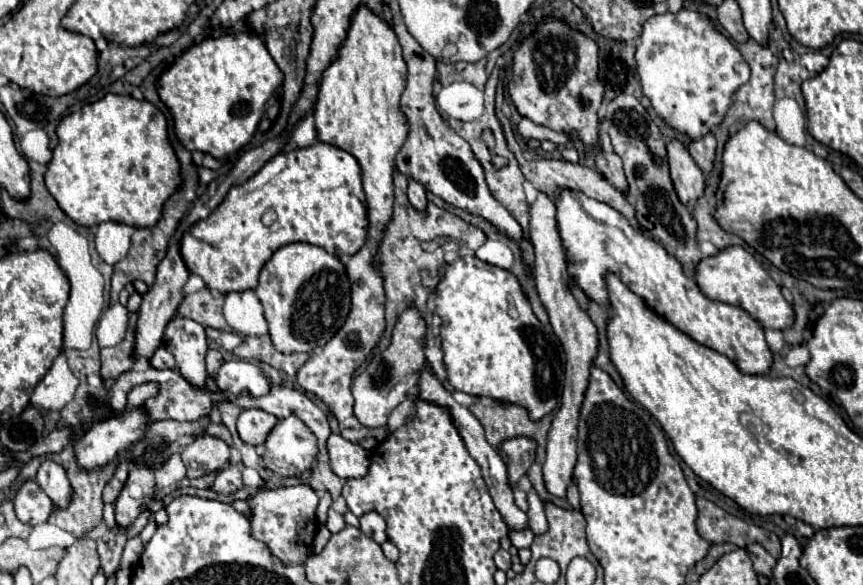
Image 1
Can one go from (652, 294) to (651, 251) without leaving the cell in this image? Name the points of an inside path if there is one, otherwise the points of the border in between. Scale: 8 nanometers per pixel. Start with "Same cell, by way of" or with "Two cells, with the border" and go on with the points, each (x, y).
Same cell, by way of (640, 277)

